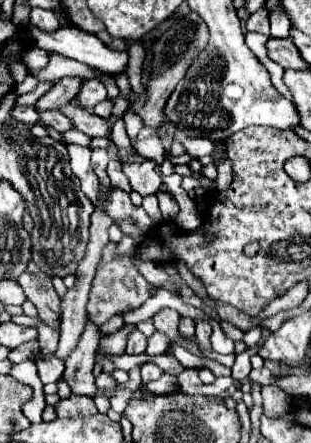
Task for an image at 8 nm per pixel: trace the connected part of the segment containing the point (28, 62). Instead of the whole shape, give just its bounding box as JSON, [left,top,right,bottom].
[21,48,49,70]

